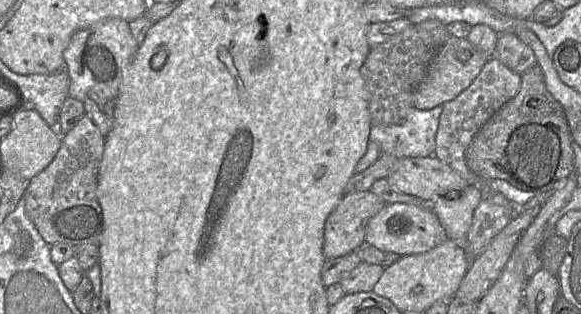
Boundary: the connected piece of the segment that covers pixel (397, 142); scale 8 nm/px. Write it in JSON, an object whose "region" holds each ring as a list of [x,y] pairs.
{"region":[[[436,106],[430,110],[419,110],[411,107],[408,111],[406,120],[399,125],[372,125],[369,141],[376,142],[382,153],[405,157],[429,157],[435,153],[435,139],[439,125],[439,117],[442,112],[442,106]]]}

